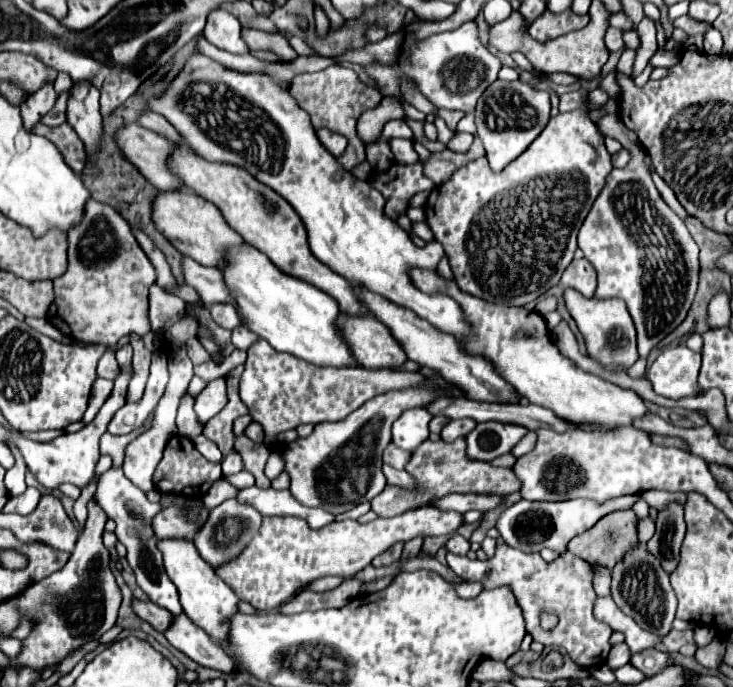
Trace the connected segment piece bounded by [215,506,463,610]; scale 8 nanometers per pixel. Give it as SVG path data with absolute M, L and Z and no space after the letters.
M419 506L413 510L407 510L405 514L393 516L393 518L377 518L373 522L367 524L359 524L357 520L343 520L343 522L331 522L319 530L309 528L309 524L301 518L277 518L277 516L265 516L261 528L257 530L257 534L253 536L253 540L249 542L247 548L243 548L243 552L239 556L235 556L229 562L223 562L221 566L215 568L215 572L233 588L233 592L249 602L253 608L257 610L275 610L279 606L283 606L285 602L289 602L295 592L317 580L323 576L341 576L341 578L349 578L357 572L361 572L367 564L371 564L371 560L381 554L383 550L387 550L391 544L403 540L411 540L419 534L423 536L439 536L439 534L453 534L459 526L463 524L463 518L459 512L439 512L437 508L431 506Z

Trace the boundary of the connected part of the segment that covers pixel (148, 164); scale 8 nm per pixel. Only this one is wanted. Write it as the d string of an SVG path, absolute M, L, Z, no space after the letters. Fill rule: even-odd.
M129 124L117 132L117 142L131 164L163 192L183 190L183 182L169 170L169 158L175 152L175 144L165 136L151 132L139 124Z

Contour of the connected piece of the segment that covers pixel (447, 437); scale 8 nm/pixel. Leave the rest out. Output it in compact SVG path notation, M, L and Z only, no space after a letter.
M451 420L443 430L441 430L441 440L443 442L453 442L455 438L461 438L461 436L467 436L473 428L475 428L475 420Z

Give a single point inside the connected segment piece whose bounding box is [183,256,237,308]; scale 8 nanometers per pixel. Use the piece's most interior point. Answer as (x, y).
(209, 282)

